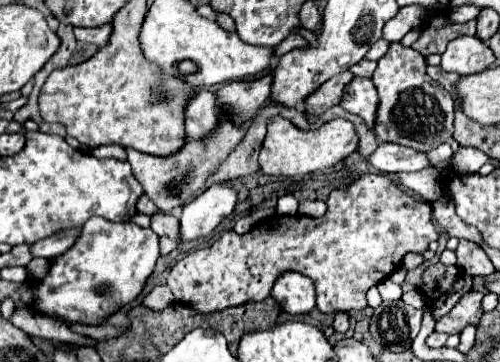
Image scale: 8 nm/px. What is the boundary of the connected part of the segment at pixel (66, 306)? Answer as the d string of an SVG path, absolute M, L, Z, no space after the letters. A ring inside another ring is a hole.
M91 217L83 231L81 237L75 241L75 245L65 251L61 257L51 261L49 275L41 283L33 283L33 293L35 293L35 303L37 311L53 317L63 317L65 323L101 323L107 315L111 315L117 307L131 303L143 289L147 277L151 275L155 261L159 257L159 239L151 229L137 227L133 223L113 223L103 217Z

